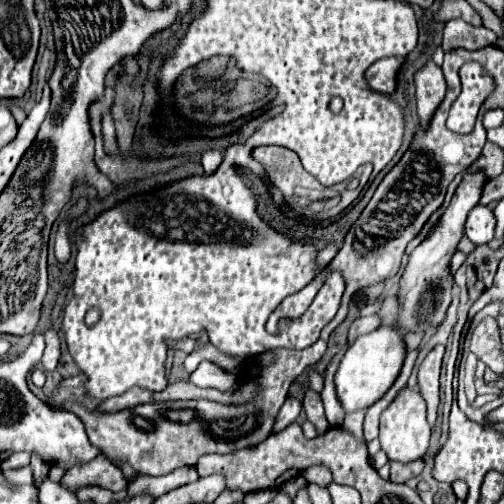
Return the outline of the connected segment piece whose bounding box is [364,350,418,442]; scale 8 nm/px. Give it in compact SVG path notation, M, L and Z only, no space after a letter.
M412 350L412 352L406 354L406 360L404 360L404 366L402 366L402 372L400 372L398 380L392 384L392 388L390 388L378 402L374 402L374 404L368 408L368 412L366 412L364 418L364 440L366 440L366 442L378 438L380 414L382 414L384 408L396 398L396 394L406 386L406 380L408 380L408 376L410 376L410 372L412 372L416 354L418 354L418 350Z

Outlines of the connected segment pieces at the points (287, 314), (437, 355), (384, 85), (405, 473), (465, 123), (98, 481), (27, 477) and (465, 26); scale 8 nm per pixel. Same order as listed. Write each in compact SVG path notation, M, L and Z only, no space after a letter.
M320 274L320 276L318 276L314 282L310 282L306 288L302 288L300 292L284 298L282 304L269 316L266 323L266 330L268 330L270 334L278 334L278 322L280 322L280 320L284 320L284 318L286 318L286 320L300 318L300 316L308 310L314 296L316 296L316 292L318 292L318 288L320 288L320 282L322 282L322 280L324 280L324 276Z
M436 346L434 350L430 350L430 354L424 358L424 362L418 370L418 386L428 404L428 422L430 424L436 422L436 410L438 410L438 402L440 402L438 378L440 378L442 356L444 356L444 346Z
M382 58L370 66L366 72L368 84L384 94L394 94L398 82L398 70L402 68L406 58Z
M416 460L416 462L410 462L410 464L390 462L390 482L394 482L394 484L404 484L404 482L408 482L410 478L420 476L420 474L422 474L422 468L424 468L424 462L422 462L422 460Z
M476 62L464 64L459 71L459 76L462 91L450 108L446 126L456 134L468 134L474 128L480 106L494 92L496 82Z
M96 456L88 464L74 464L62 478L62 486L66 486L72 492L88 484L118 492L124 490L128 482L122 478L122 472L114 464L110 464L104 456Z
M24 466L24 468L18 468L18 470L6 470L4 472L6 480L10 480L12 484L32 484L32 468L30 466Z
M450 20L446 22L443 31L442 48L444 52L451 50L474 50L474 48L484 48L488 44L496 44L496 34L488 28L476 28L464 20Z

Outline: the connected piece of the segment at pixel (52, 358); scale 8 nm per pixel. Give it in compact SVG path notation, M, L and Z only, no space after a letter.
M46 330L46 350L44 350L41 365L45 371L54 371L60 360L60 337L56 330Z

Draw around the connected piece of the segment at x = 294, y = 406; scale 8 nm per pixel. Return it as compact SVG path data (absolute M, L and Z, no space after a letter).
M288 398L288 400L284 402L284 406L280 408L276 420L274 420L274 434L276 434L276 432L282 432L286 426L290 426L290 424L298 418L300 408L302 408L302 406L300 406L300 402L298 402L296 398Z

